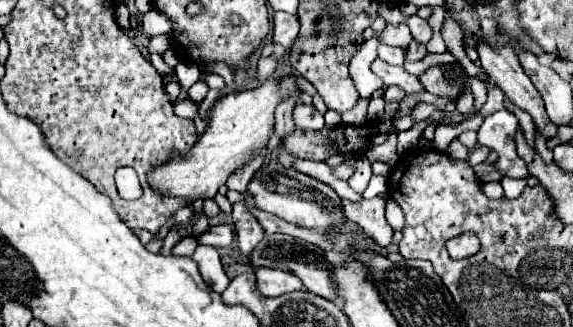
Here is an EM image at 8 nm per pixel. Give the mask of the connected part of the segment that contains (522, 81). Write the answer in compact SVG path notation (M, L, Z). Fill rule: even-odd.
M481 40L481 42L477 42L477 52L479 52L479 60L481 60L481 66L483 66L485 74L503 90L503 94L509 98L509 102L513 102L517 108L525 110L533 118L537 132L543 138L557 136L557 126L553 126L553 122L549 122L549 118L545 114L545 108L543 108L543 102L541 102L541 96L537 94L537 88L533 86L529 76L523 72L521 64L519 64L519 58L513 54L513 50L509 50L509 48L493 50L493 48L485 46L485 42Z

